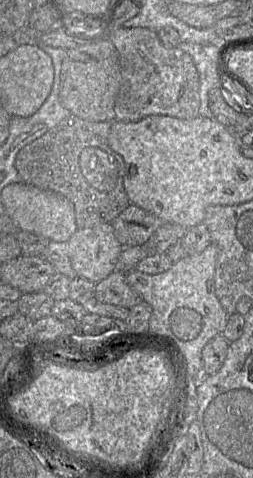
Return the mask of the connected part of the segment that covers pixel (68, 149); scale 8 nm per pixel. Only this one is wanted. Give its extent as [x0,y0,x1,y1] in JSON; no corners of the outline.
[16,114,131,228]

